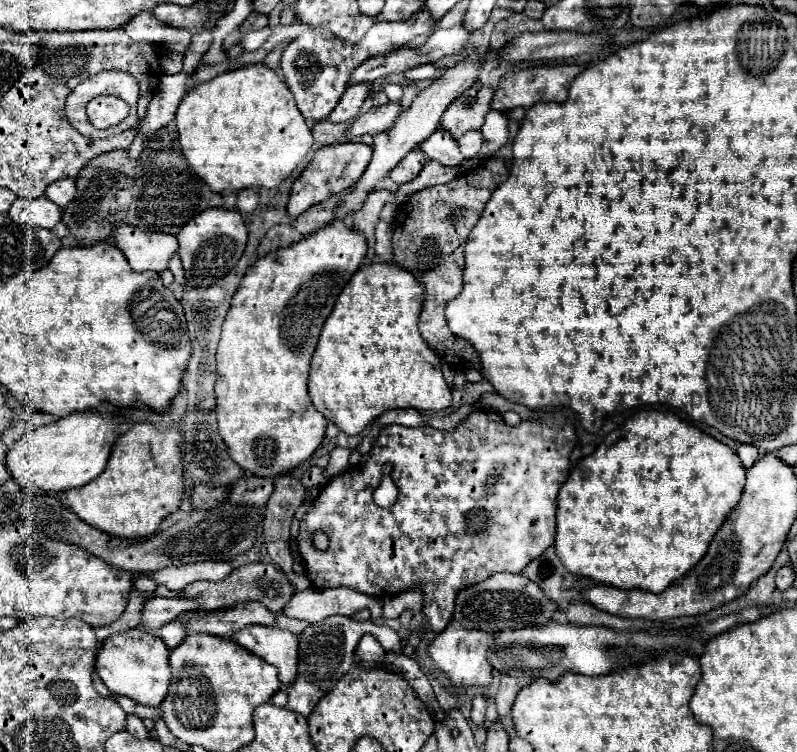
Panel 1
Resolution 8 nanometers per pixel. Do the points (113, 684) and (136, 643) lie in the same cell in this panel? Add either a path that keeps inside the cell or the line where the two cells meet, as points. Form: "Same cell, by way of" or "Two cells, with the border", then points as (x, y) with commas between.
Same cell, by way of (122, 661)

